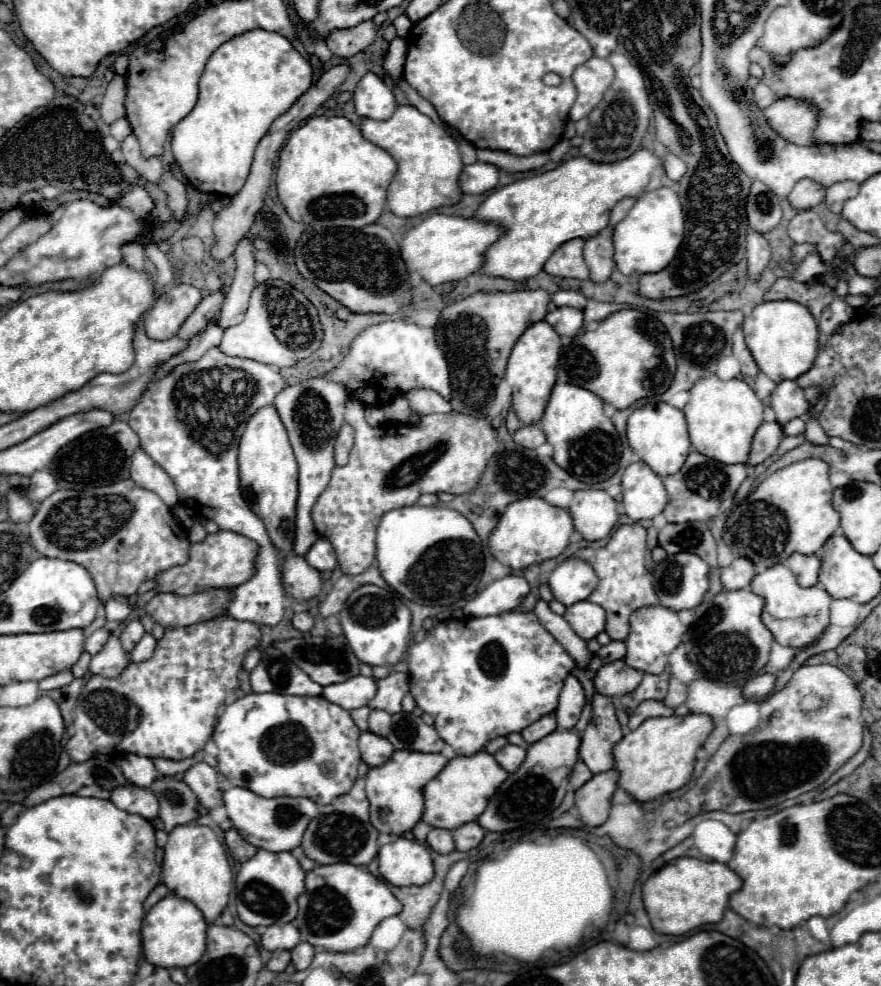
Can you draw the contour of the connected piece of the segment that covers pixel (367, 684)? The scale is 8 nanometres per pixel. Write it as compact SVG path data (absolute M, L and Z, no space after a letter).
M351 677L345 683L337 683L337 685L327 685L323 689L323 697L347 711L357 709L367 705L377 693L377 681L373 677Z

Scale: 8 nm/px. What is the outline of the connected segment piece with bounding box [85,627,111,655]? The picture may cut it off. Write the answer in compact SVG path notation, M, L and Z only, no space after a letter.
M105 627L97 629L93 635L89 635L89 637L87 637L87 645L85 645L85 651L89 651L91 655L99 653L99 651L103 649L103 645L105 645L105 641L107 641L109 637L111 637L111 631L109 631L109 629L105 629Z

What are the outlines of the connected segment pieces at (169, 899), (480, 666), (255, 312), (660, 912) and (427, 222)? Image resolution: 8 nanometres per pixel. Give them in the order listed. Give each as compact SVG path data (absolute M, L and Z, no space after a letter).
M167 895L161 899L143 919L141 925L141 947L143 947L143 957L163 969L171 967L189 967L201 959L205 953L205 931L207 931L207 921L203 919L203 913L185 899Z
M501 613L501 615L493 615L493 617L465 617L465 619L447 619L437 623L435 627L429 627L427 637L421 643L413 643L407 647L403 661L409 667L409 677L411 677L411 693L415 697L417 707L421 707L425 713L433 715L435 719L435 729L439 733L439 737L453 747L453 751L457 755L473 755L483 751L485 743L491 741L493 737L503 737L515 731L521 731L525 727L529 727L533 721L537 721L539 717L553 713L557 709L557 699L559 693L563 689L565 677L577 667L577 663L573 661L573 657L569 657L569 653L565 653L565 649L561 649L561 643L555 641L555 637L537 621L537 617L533 613Z
M271 279L253 289L245 319L239 325L225 329L219 349L229 357L245 357L267 365L289 367L313 355L321 345L321 337L323 329L313 303L289 283Z
M679 857L655 871L641 889L643 905L657 933L685 935L699 925L717 923L723 917L729 895L741 889L743 881L727 865L717 861L701 861L691 857Z
M433 213L425 217L419 225L411 227L399 241L401 257L405 257L405 265L409 271L417 271L423 281L429 285L441 285L449 281L459 281L481 269L483 255L491 243L495 243L501 235L501 229L495 225L481 223L473 217L453 217Z

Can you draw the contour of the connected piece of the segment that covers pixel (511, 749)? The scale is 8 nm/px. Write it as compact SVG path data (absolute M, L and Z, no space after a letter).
M505 745L503 749L499 749L495 755L495 761L507 771L507 773L513 773L525 759L525 749L523 747L517 747L517 745Z

